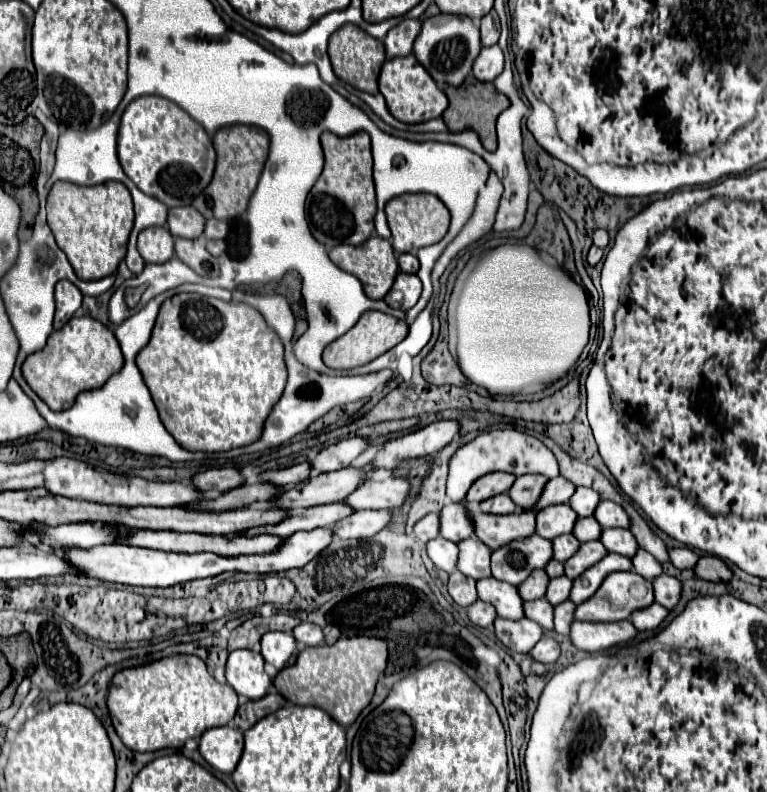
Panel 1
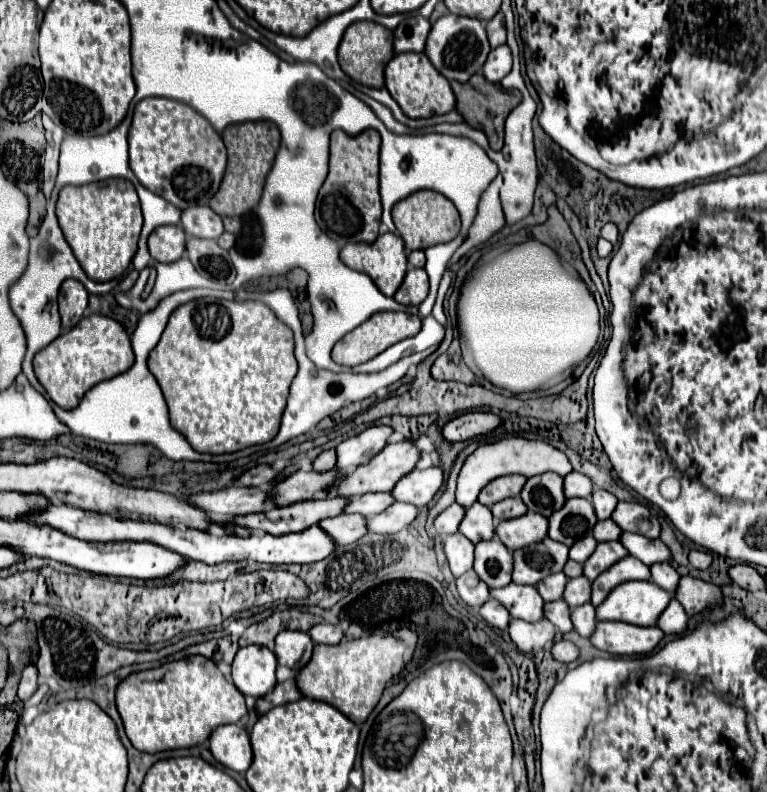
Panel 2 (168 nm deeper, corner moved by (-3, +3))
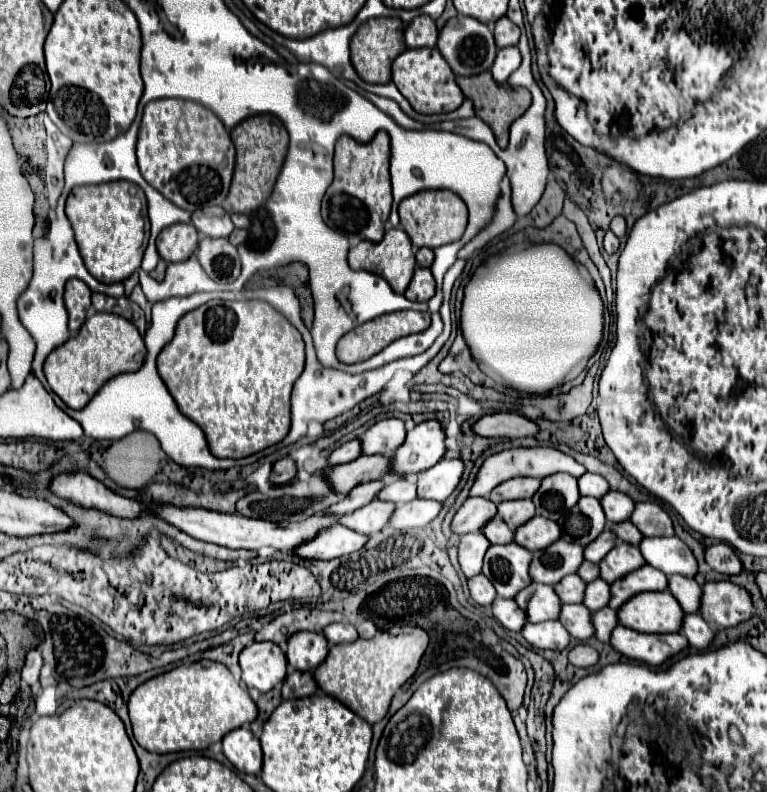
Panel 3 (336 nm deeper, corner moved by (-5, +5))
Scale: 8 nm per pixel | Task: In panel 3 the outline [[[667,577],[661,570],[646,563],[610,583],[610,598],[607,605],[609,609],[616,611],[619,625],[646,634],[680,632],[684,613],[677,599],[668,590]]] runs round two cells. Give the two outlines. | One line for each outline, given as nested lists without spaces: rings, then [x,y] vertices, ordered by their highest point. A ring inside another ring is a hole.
[[[645,564],[637,570],[629,571],[622,578],[610,583],[610,598],[607,603],[609,609],[617,611],[619,607],[638,592],[664,591],[668,589],[668,581],[665,573],[661,570]]]
[[[668,589],[638,592],[616,611],[619,625],[646,634],[680,632],[683,610]]]

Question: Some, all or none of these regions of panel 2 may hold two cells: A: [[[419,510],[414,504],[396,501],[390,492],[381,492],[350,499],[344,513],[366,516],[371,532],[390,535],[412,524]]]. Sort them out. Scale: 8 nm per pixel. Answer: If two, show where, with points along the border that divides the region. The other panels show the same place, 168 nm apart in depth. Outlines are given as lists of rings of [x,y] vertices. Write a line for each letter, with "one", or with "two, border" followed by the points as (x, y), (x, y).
A: two, border (395, 500), (377, 515), (367, 518)

